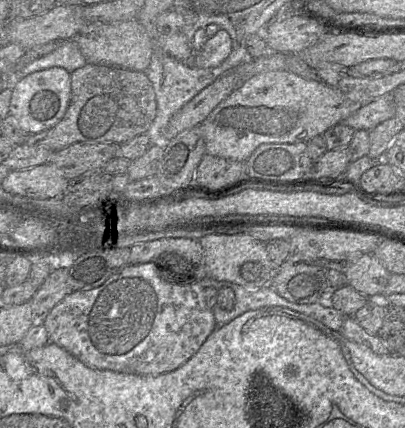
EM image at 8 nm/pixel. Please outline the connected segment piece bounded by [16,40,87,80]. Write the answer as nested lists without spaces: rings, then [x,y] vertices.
[[[73,40],[60,41],[59,46],[51,53],[33,60],[16,72],[19,80],[25,76],[52,67],[65,69],[68,73],[87,64],[78,45]]]

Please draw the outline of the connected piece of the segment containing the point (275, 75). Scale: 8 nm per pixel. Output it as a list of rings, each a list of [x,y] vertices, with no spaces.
[[[274,70],[257,74],[244,82],[198,126],[201,127],[206,154],[246,161],[262,144],[307,143],[360,107],[338,88],[306,80],[286,70]]]

